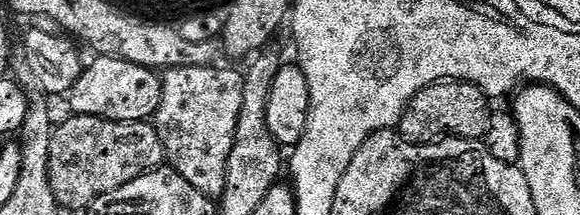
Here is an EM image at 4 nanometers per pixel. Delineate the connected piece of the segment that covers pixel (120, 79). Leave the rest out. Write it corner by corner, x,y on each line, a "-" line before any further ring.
96,56
94,62
82,70
75,85
67,92
69,111
74,115
94,115
107,120
150,120
161,106
162,78
150,67
135,65
118,58

